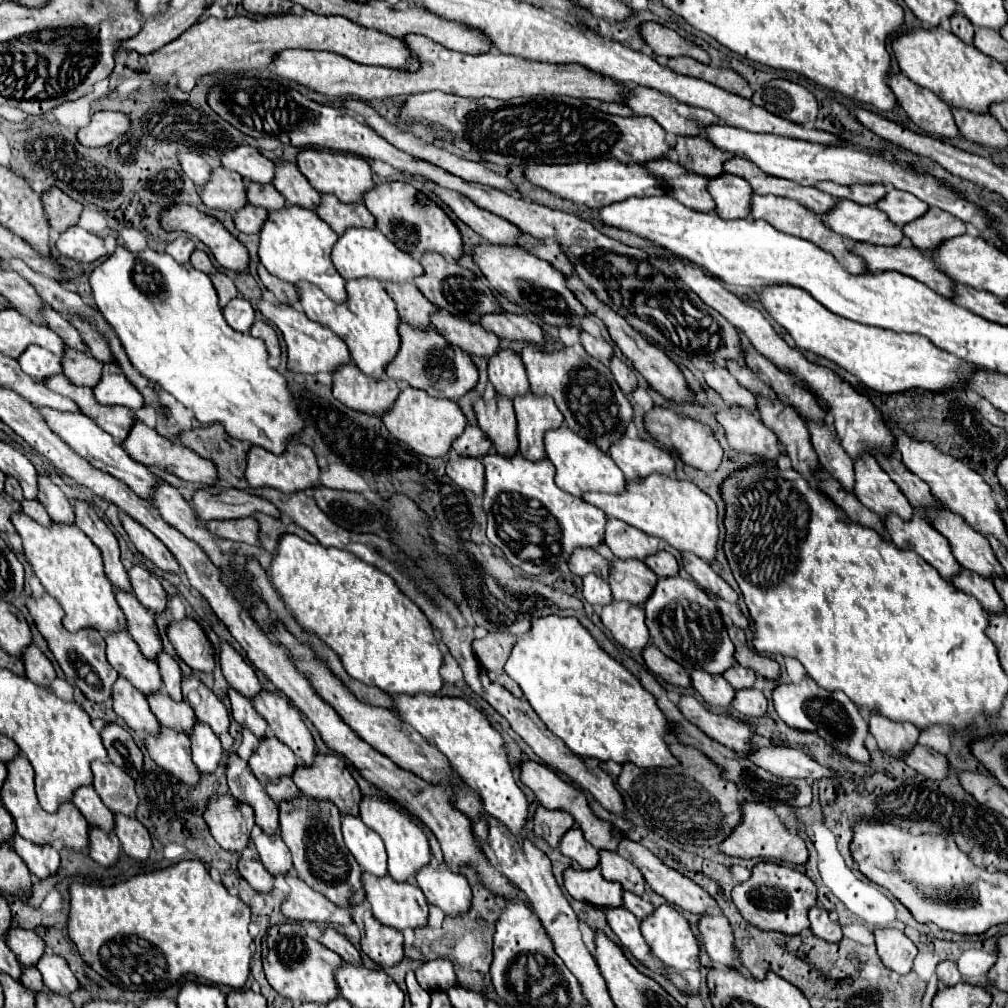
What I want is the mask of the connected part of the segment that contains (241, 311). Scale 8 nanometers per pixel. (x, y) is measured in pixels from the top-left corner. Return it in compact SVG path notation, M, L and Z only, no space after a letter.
M235 297L227 303L227 307L223 309L225 321L235 329L235 331L249 331L253 319L255 319L255 309L253 305L245 299L245 297Z

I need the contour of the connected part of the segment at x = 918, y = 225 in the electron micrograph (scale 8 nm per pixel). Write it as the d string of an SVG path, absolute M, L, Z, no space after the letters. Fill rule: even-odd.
M931 207L927 215L903 225L903 233L911 239L917 249L933 249L939 241L965 233L965 223L951 213Z

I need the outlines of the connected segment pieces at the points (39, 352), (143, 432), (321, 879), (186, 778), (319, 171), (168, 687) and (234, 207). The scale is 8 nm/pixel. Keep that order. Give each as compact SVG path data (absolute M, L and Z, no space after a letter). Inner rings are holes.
M31 345L27 347L27 351L23 351L23 355L17 359L21 369L35 377L37 381L43 381L49 375L61 373L61 357L53 355L51 351L39 347L39 345Z
M135 419L135 427L131 427L127 439L121 443L121 447L127 451L127 455L131 455L131 459L135 459L137 463L143 463L147 467L159 467L167 473L173 473L177 475L179 479L183 481L191 481L191 483L207 483L207 485L213 485L215 479L217 479L217 473L215 473L215 467L209 459L203 459L199 457L195 451L187 449L185 445L177 445L177 443L171 443L169 439L161 437L155 429L147 427L143 421Z
M299 795L295 801L279 805L281 839L293 855L297 875L317 893L325 895L339 907L359 905L365 901L361 869L355 857L347 851L341 835L341 813L329 801L313 801Z
M163 727L157 737L147 735L147 751L151 759L179 781L195 785L201 779L199 769L191 761L191 739L181 731Z
M303 149L297 155L297 167L299 171L309 179L309 183L319 193L335 195L343 203L357 203L363 201L363 195L377 187L377 181L373 179L373 171L369 163L363 157L351 155L351 153L333 153L333 151L315 151L315 149Z
M165 651L159 653L159 671L161 671L161 677L163 677L165 691L171 695L171 699L183 701L183 695L181 695L181 681L183 681L181 669L179 669L177 661L173 657L169 657Z
M217 167L211 173L207 187L201 189L201 199L211 209L235 213L247 205L247 183L235 171Z

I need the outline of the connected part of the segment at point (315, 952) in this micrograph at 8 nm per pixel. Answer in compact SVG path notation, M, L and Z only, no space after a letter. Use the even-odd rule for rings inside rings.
M285 923L275 925L267 931L267 947L263 953L263 967L269 985L283 995L297 1003L319 1003L327 1005L331 999L339 997L339 987L335 983L335 971L343 965L343 959L321 945L319 941L311 939L301 923Z

